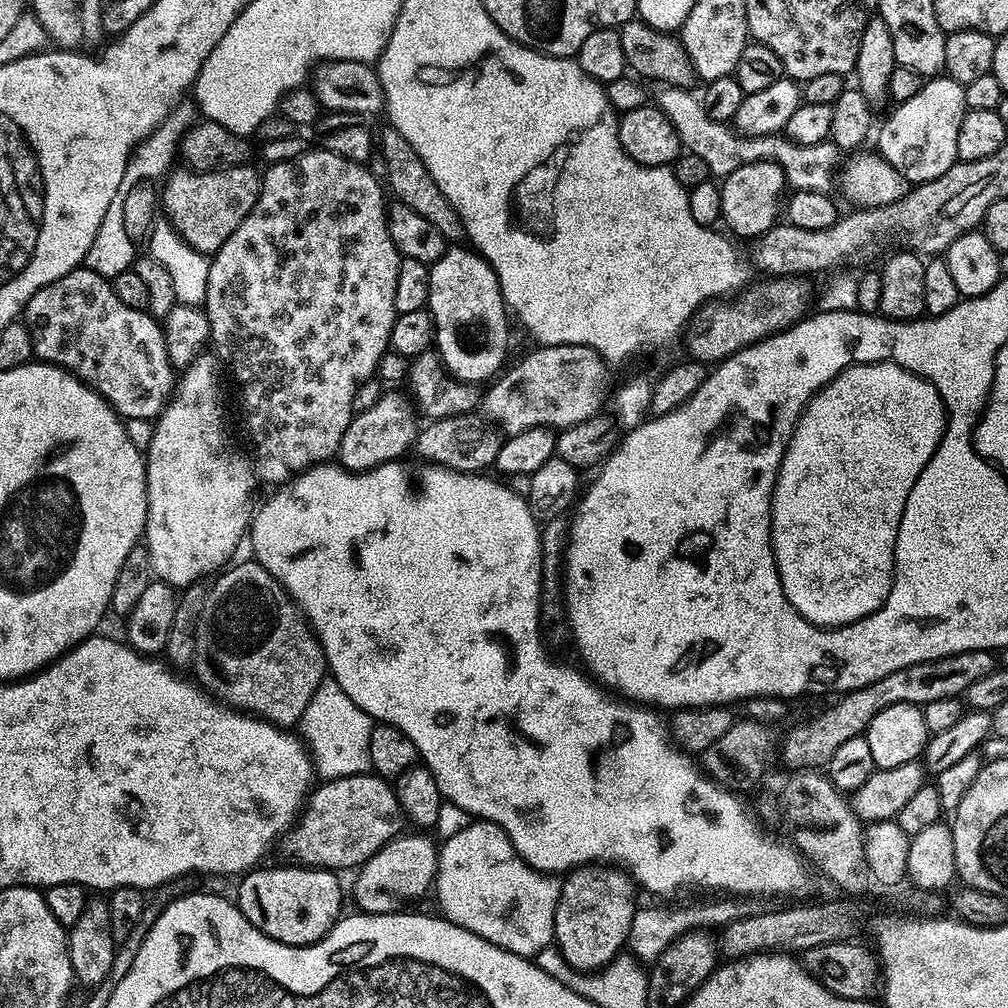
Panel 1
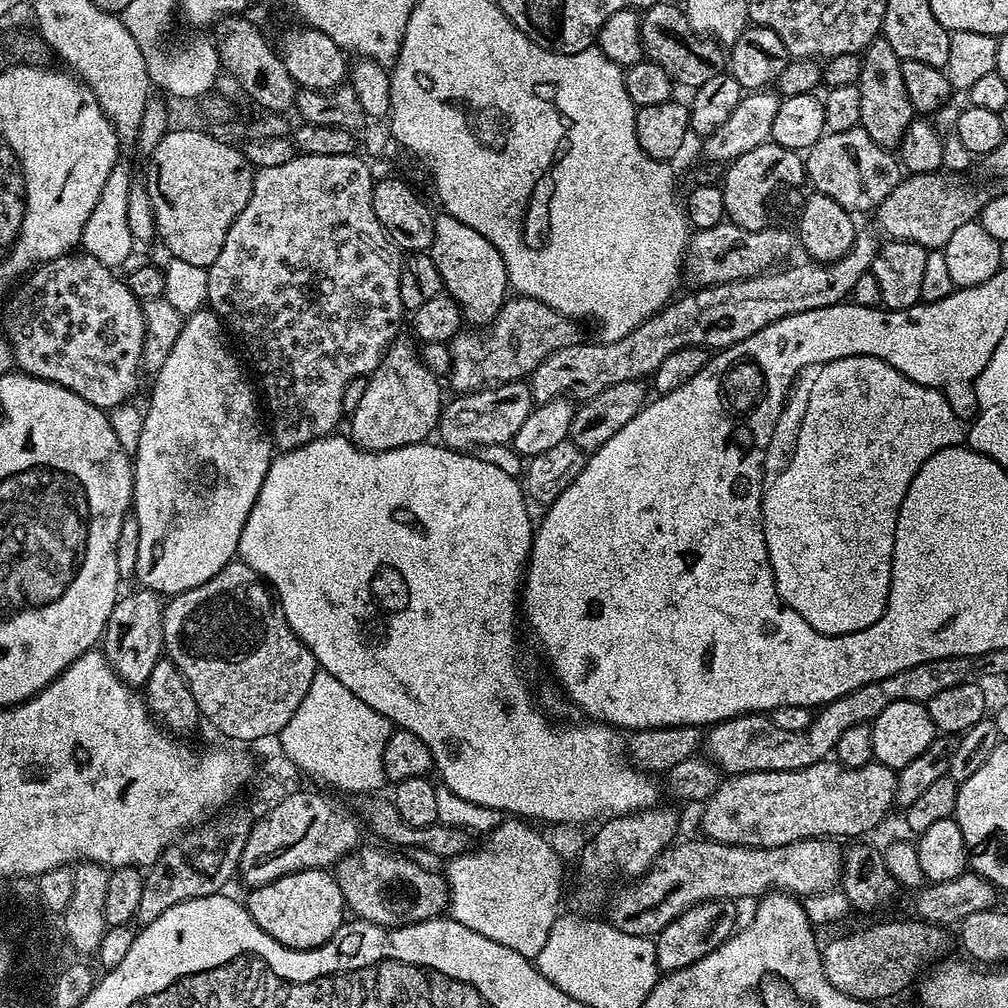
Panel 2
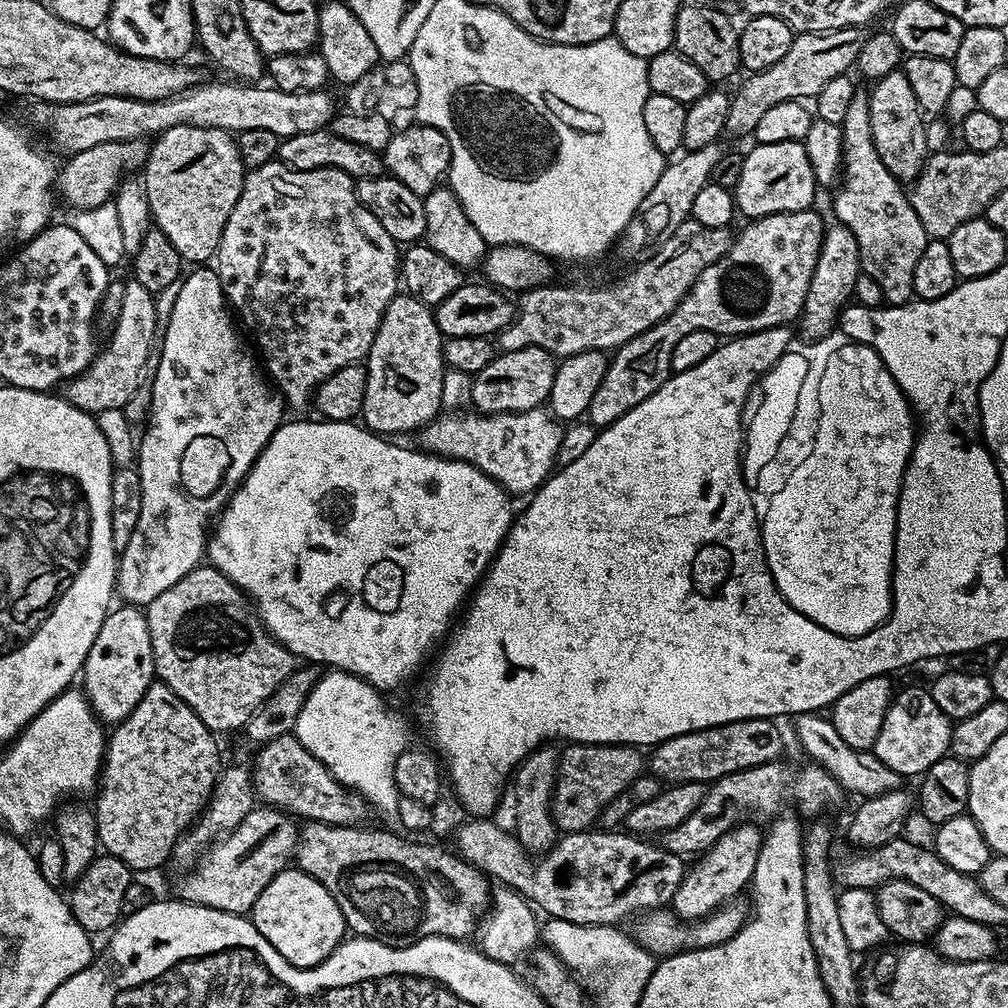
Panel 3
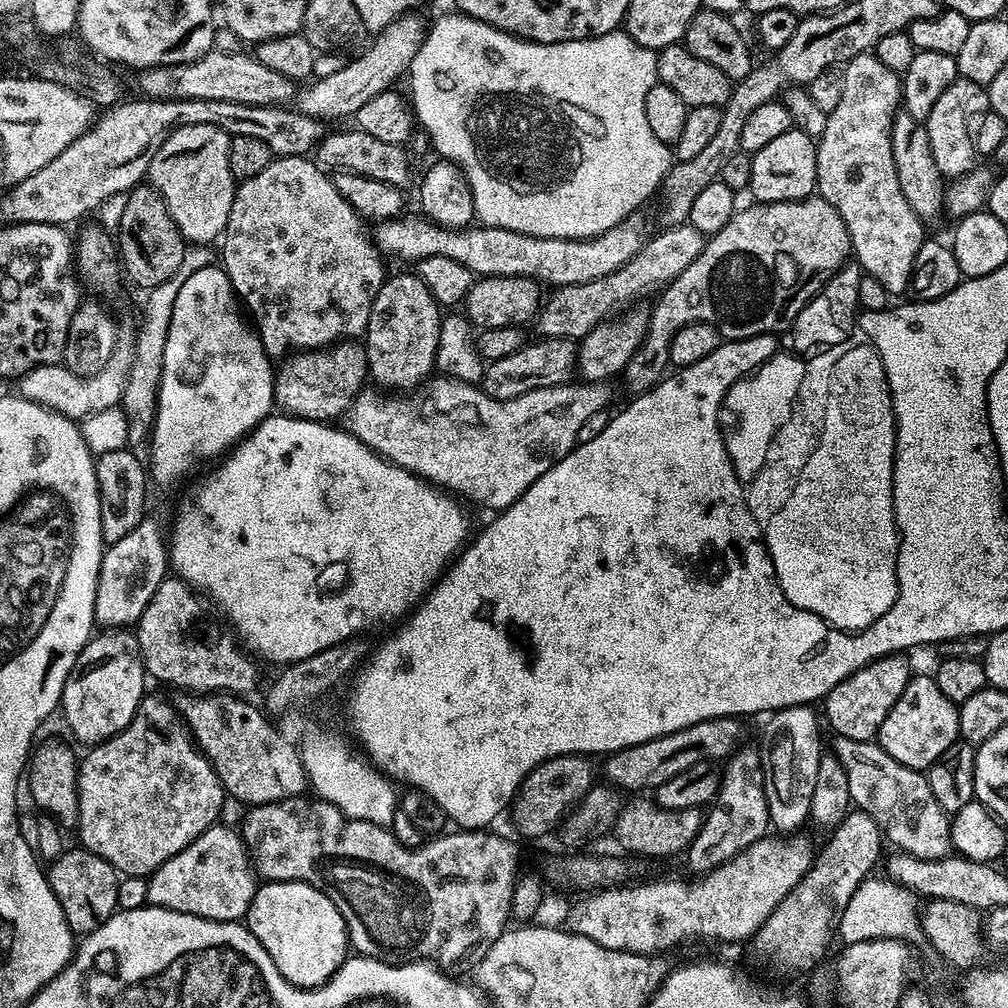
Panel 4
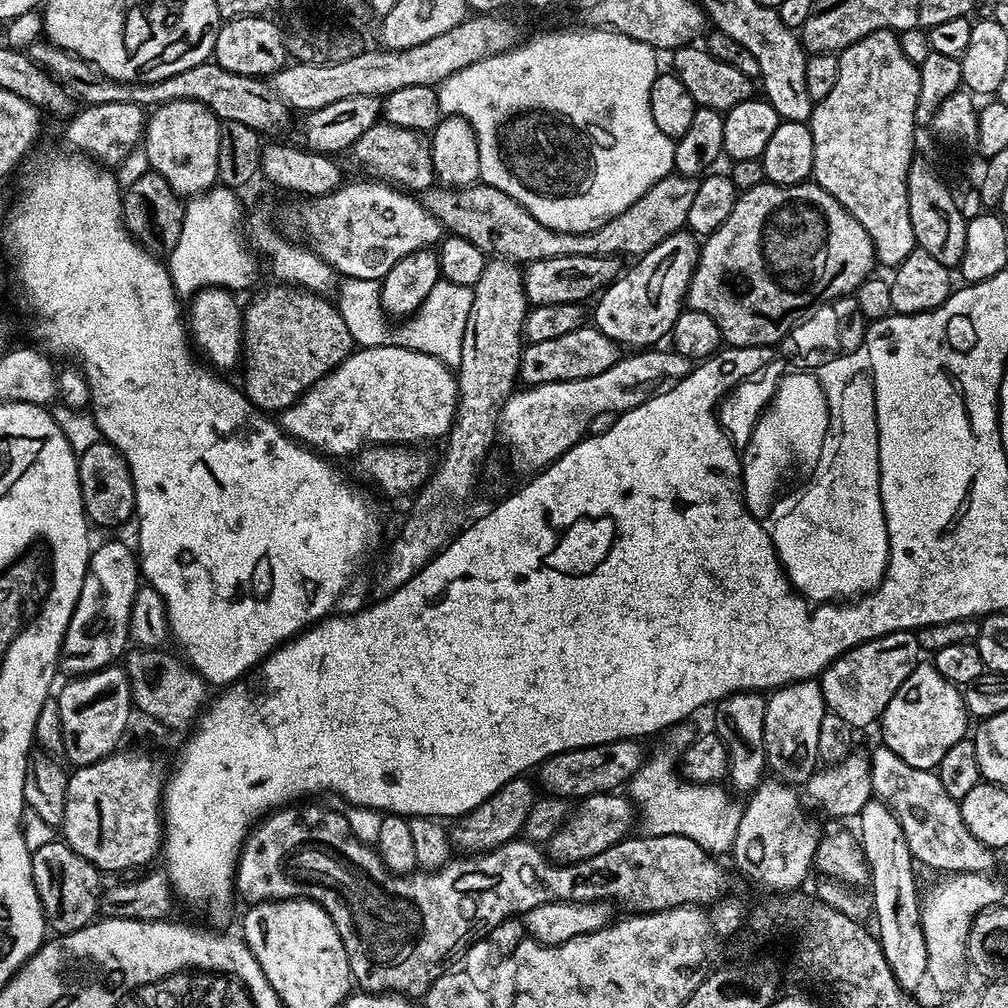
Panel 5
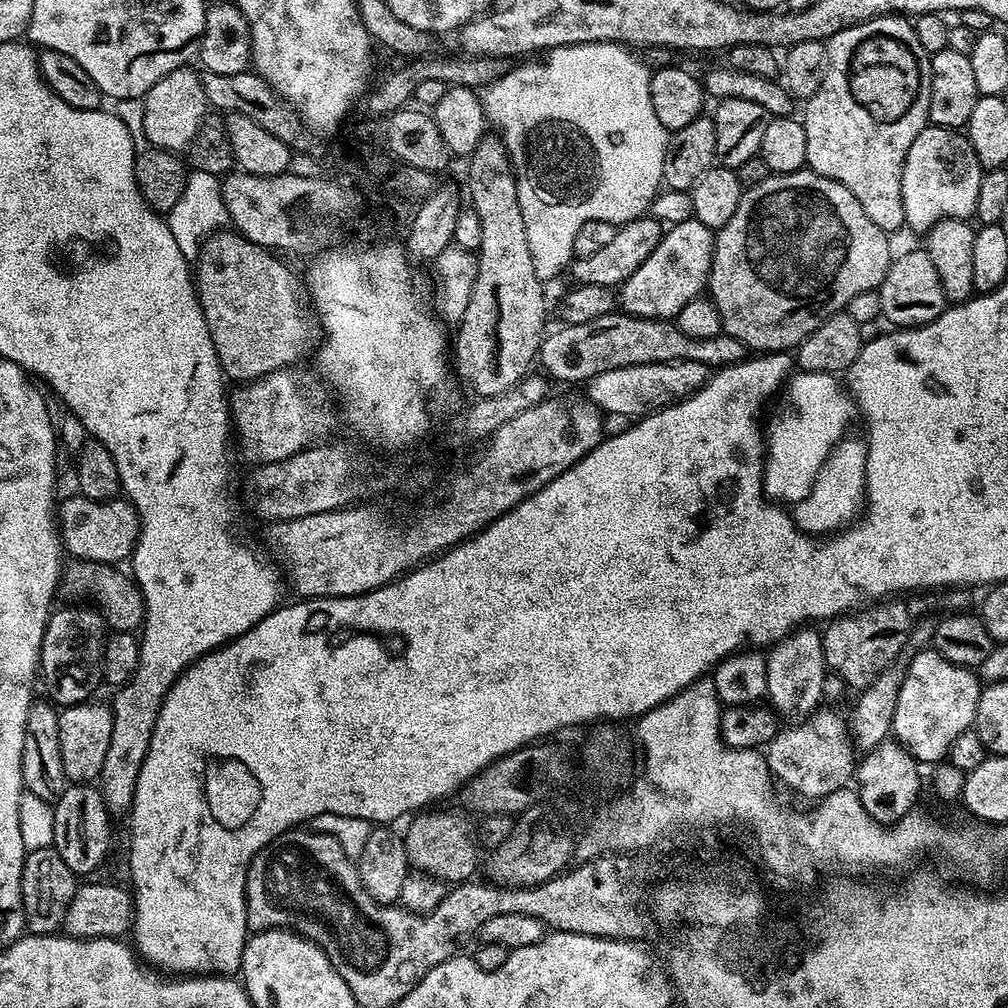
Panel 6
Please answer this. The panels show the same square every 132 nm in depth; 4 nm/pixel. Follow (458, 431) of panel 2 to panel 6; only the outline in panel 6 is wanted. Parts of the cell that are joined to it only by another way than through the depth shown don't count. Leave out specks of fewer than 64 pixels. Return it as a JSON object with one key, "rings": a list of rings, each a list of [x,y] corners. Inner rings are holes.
{"rings":[[[616,310],[592,322],[558,328],[557,332],[549,331],[541,342],[538,364],[553,381],[565,380],[568,384],[576,384],[579,380],[587,382],[606,370],[618,370],[622,366],[674,364],[677,360],[689,360],[702,362],[709,370],[715,370],[737,364],[746,356],[744,344],[733,336],[721,334],[698,340],[682,334],[674,322],[646,320]]]}

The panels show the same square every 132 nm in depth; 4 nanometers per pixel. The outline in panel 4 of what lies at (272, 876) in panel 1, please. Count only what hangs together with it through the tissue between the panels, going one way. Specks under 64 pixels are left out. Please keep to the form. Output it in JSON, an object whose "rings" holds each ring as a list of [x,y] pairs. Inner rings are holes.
{"rings":[[[277,880],[261,883],[248,907],[246,927],[252,931],[254,938],[258,938],[258,942],[262,942],[282,978],[290,981],[295,988],[307,990],[320,987],[344,965],[350,952],[348,927],[342,914],[338,914],[338,906],[334,906],[334,902],[330,902],[330,898],[326,898],[326,894],[317,888],[302,882]]]}

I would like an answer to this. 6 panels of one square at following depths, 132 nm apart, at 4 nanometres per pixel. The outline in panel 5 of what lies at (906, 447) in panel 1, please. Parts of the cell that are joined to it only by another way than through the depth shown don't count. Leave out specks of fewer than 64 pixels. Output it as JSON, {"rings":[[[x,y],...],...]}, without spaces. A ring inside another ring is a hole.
{"rings":[[[862,347],[823,361],[824,384],[828,384],[828,396],[838,396],[838,390],[834,388],[836,382],[828,382],[834,376],[828,376],[826,372],[832,368],[832,360],[838,368],[842,368],[842,358],[844,368],[864,368],[864,380],[856,381],[846,388],[840,410],[834,412],[832,436],[828,436],[828,444],[824,444],[824,460],[820,460],[820,472],[816,472],[816,480],[808,484],[808,492],[804,492],[804,496],[792,496],[792,500],[784,500],[784,504],[776,508],[776,528],[768,531],[780,564],[788,576],[788,583],[809,602],[848,602],[859,598],[880,587],[888,569],[890,542],[887,534],[882,531],[886,526],[886,514],[882,510],[880,493],[881,421],[878,416],[876,420],[874,362],[868,351],[867,347]]]}

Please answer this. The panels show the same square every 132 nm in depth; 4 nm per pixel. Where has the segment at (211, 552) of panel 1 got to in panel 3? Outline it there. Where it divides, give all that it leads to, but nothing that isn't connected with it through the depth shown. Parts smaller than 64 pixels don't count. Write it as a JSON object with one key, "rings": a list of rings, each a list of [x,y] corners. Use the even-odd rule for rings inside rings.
{"rings":[[[196,266],[191,271],[189,276],[187,273],[179,281],[180,289],[178,290],[178,298],[174,301],[174,310],[162,328],[162,343],[158,348],[160,361],[156,364],[156,377],[152,380],[152,417],[149,418],[148,429],[145,430],[144,436],[142,432],[142,439],[138,444],[138,471],[142,478],[142,514],[138,514],[138,526],[134,526],[134,534],[130,537],[130,542],[126,542],[126,550],[119,553],[116,565],[116,592],[119,599],[121,596],[124,599],[121,601],[128,606],[147,606],[150,602],[154,602],[154,598],[162,590],[170,590],[170,586],[174,586],[174,582],[178,582],[178,578],[186,578],[186,574],[190,574],[190,570],[201,567],[208,547],[210,525],[214,518],[219,517],[220,513],[224,511],[225,506],[228,505],[228,500],[236,492],[236,487],[244,481],[245,474],[252,469],[252,464],[258,458],[258,454],[285,419],[285,401],[277,395],[273,385],[266,379],[257,357],[253,353],[252,357],[244,349],[244,344],[240,341],[235,326],[232,325],[234,316],[229,311],[228,301],[224,299],[222,282],[218,278],[215,267]]]}

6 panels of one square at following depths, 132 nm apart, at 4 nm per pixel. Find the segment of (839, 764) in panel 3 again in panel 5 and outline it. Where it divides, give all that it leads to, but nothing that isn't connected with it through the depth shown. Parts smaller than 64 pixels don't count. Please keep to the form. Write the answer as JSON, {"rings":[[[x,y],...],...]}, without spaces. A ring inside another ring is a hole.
{"rings":[[[883,746],[870,752],[869,770],[875,799],[881,800],[898,818],[913,861],[920,863],[921,860],[926,867],[937,868],[940,874],[991,873],[992,867],[997,866],[997,853],[970,834],[966,822],[962,822],[959,803],[946,794],[935,771],[910,766],[894,750]]]}

